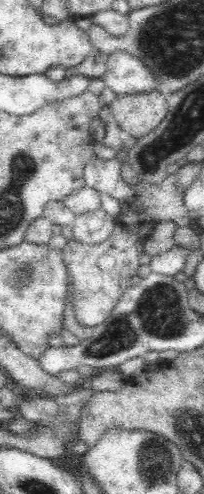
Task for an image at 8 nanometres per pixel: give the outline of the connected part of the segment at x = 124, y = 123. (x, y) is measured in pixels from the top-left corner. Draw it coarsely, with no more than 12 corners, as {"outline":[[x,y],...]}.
{"outline":[[158,92],[122,94],[109,104],[128,137],[148,136],[167,116]]}

